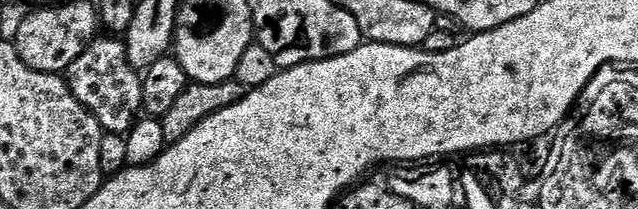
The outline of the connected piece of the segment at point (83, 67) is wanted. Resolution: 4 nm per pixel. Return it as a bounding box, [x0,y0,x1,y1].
[64,37,142,135]

